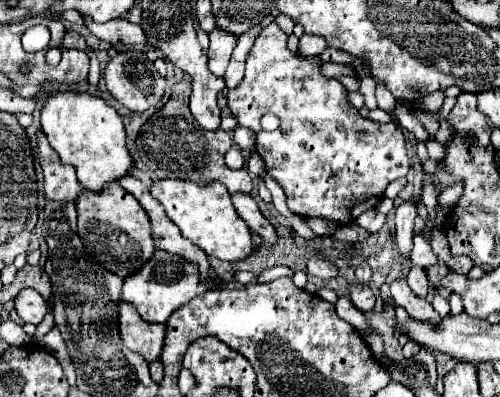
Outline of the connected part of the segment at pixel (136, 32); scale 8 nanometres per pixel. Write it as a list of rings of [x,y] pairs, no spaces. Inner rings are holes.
[[[82,18],[86,28],[100,40],[110,42],[110,44],[128,44],[128,46],[136,46],[136,44],[144,44],[146,36],[142,32],[142,28],[138,24],[128,22],[126,18],[118,18],[118,20],[110,20],[104,24],[98,22],[90,22],[90,18]]]

